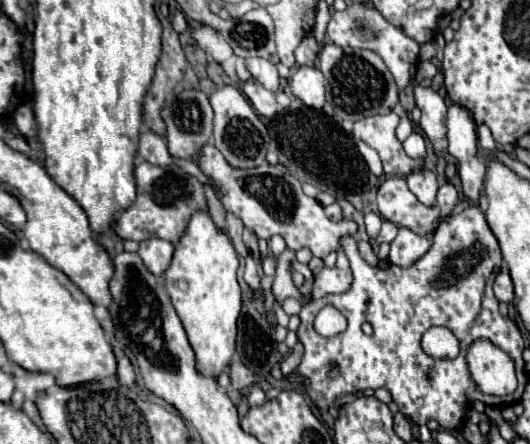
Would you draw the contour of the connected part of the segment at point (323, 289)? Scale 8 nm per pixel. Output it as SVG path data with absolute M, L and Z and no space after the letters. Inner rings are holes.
M339 248L337 250L337 264L335 264L335 268L325 268L325 270L321 270L315 276L313 298L323 298L327 294L345 292L345 290L349 290L351 282L353 282L353 274L351 274L349 260L345 258L345 254Z

